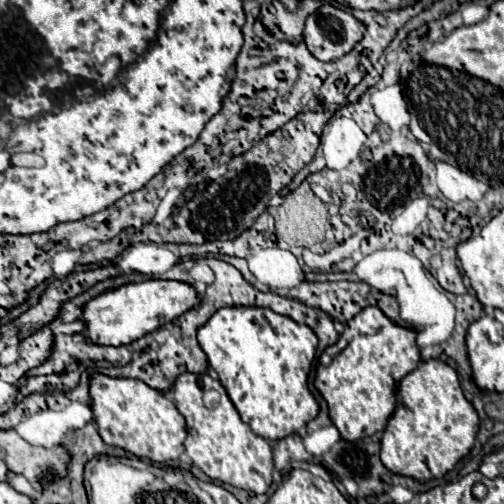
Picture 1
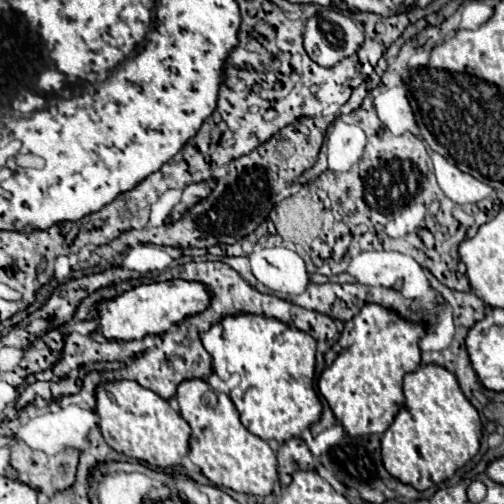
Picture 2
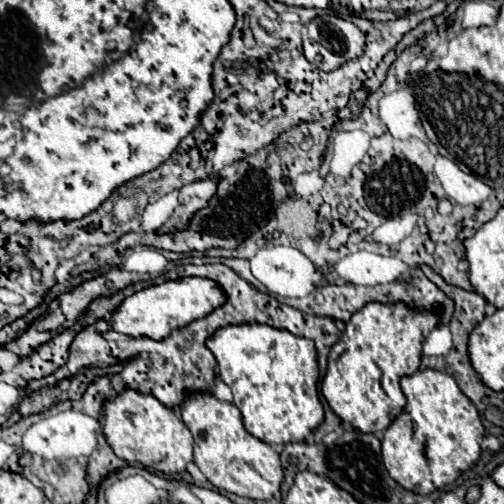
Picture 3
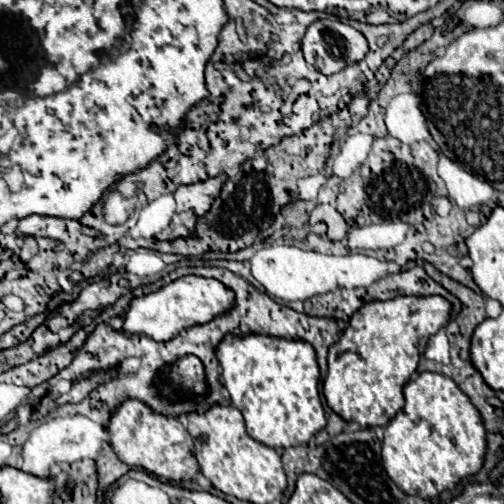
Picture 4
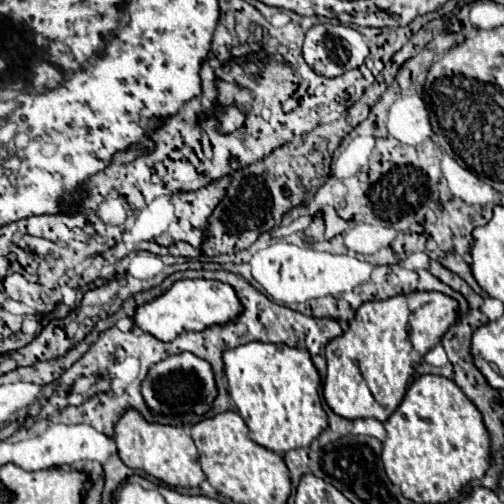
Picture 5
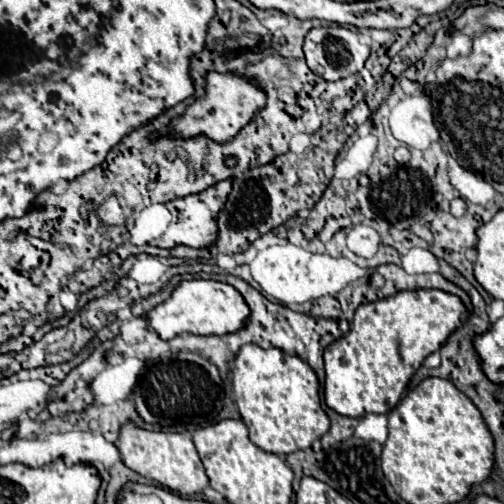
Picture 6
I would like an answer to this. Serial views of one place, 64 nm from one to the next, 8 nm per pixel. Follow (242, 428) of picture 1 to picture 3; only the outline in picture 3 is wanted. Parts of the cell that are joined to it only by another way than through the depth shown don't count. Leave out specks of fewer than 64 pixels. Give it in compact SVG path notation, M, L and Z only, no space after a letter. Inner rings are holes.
M192 394L180 408L180 416L194 436L194 462L218 488L252 500L270 500L284 482L280 456L266 442L246 432L240 410L214 396Z

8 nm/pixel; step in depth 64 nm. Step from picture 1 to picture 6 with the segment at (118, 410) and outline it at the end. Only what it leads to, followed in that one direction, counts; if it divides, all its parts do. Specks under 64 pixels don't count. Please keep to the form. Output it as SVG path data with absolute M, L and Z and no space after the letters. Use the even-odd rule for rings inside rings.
M128 422L122 428L116 446L122 454L122 462L130 470L138 472L140 476L144 476L148 480L160 482L162 486L170 488L172 492L178 492L182 496L192 496L192 494L204 492L204 488L208 486L208 476L204 472L202 460L196 452L196 446L194 446L192 438L186 436L186 434L140 430L140 428L136 428Z

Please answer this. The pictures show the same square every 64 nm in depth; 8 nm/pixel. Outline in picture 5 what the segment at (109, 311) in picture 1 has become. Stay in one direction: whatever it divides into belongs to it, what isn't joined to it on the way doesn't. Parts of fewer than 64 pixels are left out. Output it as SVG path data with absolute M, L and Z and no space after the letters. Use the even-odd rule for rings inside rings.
M178 280L164 296L154 298L152 302L140 306L136 310L134 322L136 326L150 332L158 340L170 342L178 334L182 334L182 330L200 332L204 328L210 328L212 324L228 324L236 320L236 316L240 316L242 312L244 306L230 284L218 280Z

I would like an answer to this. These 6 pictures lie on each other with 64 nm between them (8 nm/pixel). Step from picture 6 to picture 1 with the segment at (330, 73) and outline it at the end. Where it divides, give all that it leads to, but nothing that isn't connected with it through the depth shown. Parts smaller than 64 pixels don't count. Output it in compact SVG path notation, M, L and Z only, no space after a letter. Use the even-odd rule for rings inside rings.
M324 4L306 20L304 42L312 56L322 62L332 62L348 54L360 40L360 22L332 4Z

